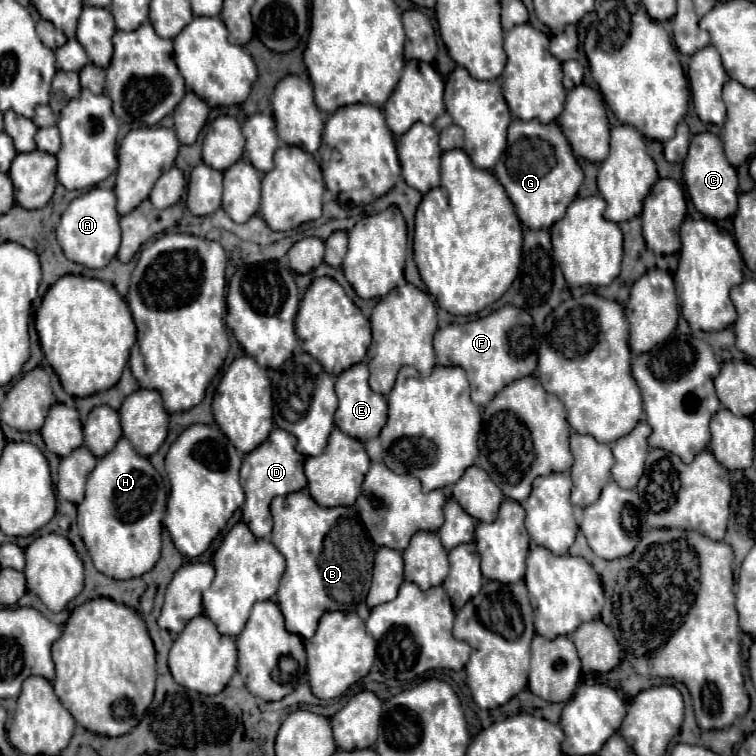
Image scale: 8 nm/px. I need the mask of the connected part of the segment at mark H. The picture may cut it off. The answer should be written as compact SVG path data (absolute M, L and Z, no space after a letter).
M121 438L117 446L109 454L105 454L105 458L97 460L93 474L89 474L85 500L77 506L79 534L93 558L95 568L103 572L105 576L111 576L117 580L135 578L149 572L161 556L161 530L163 530L161 520L165 514L165 502L167 502L167 492L159 472L151 466L149 458L141 458L133 450L127 438Z

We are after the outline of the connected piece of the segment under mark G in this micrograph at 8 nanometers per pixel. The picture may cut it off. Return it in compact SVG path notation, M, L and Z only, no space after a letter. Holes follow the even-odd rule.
M511 122L507 132L507 150L499 158L493 172L497 180L505 186L505 192L509 194L511 202L515 204L521 224L531 230L553 226L553 222L557 222L557 218L565 214L569 202L573 202L583 182L583 170L579 168L567 138L561 134L561 128L555 122ZM563 188L565 198L561 194Z

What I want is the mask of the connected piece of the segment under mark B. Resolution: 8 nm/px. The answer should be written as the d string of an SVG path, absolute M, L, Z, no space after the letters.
M307 488L277 496L271 502L271 514L275 520L271 542L287 560L275 602L285 616L287 630L309 640L325 612L357 612L365 602L371 586L375 546L355 508L317 506Z

